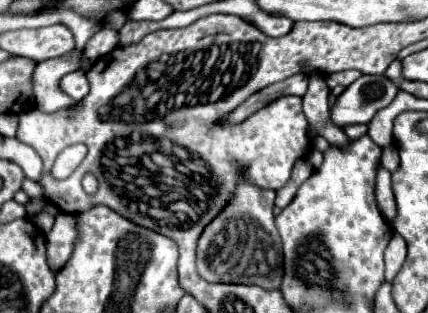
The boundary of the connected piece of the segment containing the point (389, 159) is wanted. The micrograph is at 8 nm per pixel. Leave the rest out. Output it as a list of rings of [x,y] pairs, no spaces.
[[[386,146],[386,148],[384,148],[384,154],[382,154],[382,166],[384,166],[388,172],[394,172],[394,170],[398,168],[398,162],[400,162],[400,158],[398,158],[396,146]]]

